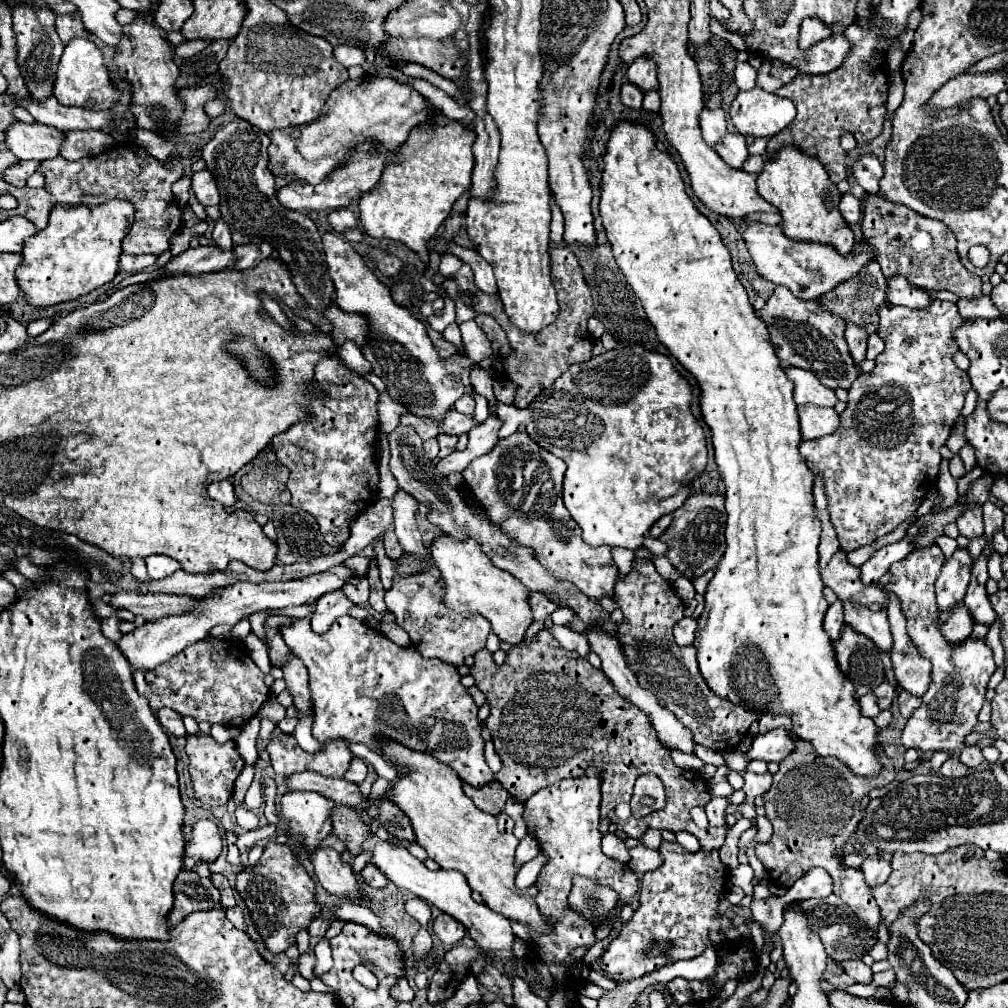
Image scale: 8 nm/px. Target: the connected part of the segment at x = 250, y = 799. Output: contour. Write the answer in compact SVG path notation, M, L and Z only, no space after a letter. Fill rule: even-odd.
M255 769L254 780L246 793L244 803L249 809L258 808L263 803L261 769Z

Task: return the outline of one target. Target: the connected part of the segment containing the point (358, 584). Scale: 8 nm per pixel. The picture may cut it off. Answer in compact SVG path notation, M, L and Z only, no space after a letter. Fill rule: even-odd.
M355 579L355 583L347 583L343 591L355 605L365 605L369 601L369 581L367 579Z

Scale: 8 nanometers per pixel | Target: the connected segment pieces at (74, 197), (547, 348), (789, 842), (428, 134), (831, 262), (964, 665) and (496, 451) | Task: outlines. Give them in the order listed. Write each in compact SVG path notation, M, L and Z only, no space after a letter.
M111 147L101 155L83 157L79 161L67 161L59 155L55 159L43 161L39 171L45 175L45 189L53 195L55 203L61 205L97 205L109 199L131 199L135 203L135 221L123 239L123 251L131 255L161 255L165 249L169 249L169 237L181 227L181 211L173 203L171 185L183 175L183 169L176 156L168 158L173 163L172 168L168 169L165 162L145 155L141 149L135 153L141 157L135 159L135 155L129 155L129 147Z
M551 243L549 247L551 253L551 277L553 277L553 287L557 291L557 299L559 299L559 315L557 319L545 327L543 331L535 333L535 335L527 335L523 331L519 331L513 323L509 323L507 315L503 313L503 307L499 303L499 299L479 291L473 283L473 275L471 275L471 267L463 265L453 277L457 279L457 285L461 291L465 293L473 293L473 307L479 313L487 313L491 317L497 319L497 323L505 329L507 333L507 341L513 347L515 355L505 359L505 367L503 367L503 375L507 379L511 379L513 383L519 385L517 395L515 395L515 407L523 409L527 407L537 395L539 391L551 387L551 383L555 383L557 377L561 377L573 363L583 363L591 357L591 347L593 347L593 339L587 328L587 319L593 315L593 301L591 301L591 291L583 279L581 273L581 265L579 259L575 257L575 253L567 247L557 247Z
M795 739L795 749L779 763L779 771L773 775L771 789L765 799L767 819L773 825L773 837L767 843L757 843L757 859L765 865L771 879L777 885L789 887L797 881L805 867L823 867L833 877L835 895L859 915L859 919L877 931L879 907L865 885L863 871L847 867L841 859L841 851L855 833L861 819L859 803L861 799L877 787L885 787L895 779L891 759L879 749L879 759L883 763L883 773L877 777L857 777L839 759L819 757L811 743Z
M427 121L413 129L409 139L397 151L397 163L383 169L379 183L359 199L359 219L371 237L397 239L419 253L423 263L429 263L427 239L435 235L439 225L451 211L451 205L471 187L471 171L475 157L471 145L475 131L451 121L441 125Z
M737 219L737 225L749 247L749 253L755 261L759 275L775 285L787 287L799 299L817 299L823 293L833 291L839 283L845 283L853 275L857 275L867 263L875 261L875 249L867 241L861 241L861 247L863 247L861 253L851 251L849 255L841 255L839 251L823 243L797 241L797 239L785 237L781 225L763 225L763 223L747 225L745 219L741 221Z
M929 547L923 551L913 551L907 559L893 563L893 579L887 583L899 599L903 613L907 615L907 631L913 643L919 647L923 657L933 663L931 683L925 695L921 697L921 707L907 719L907 725L901 733L901 743L905 747L915 747L921 751L959 751L965 747L965 737L975 731L979 723L977 715L983 707L985 691L989 677L995 673L993 653L983 639L965 639L965 643L951 647L937 629L939 607L935 603L935 579L945 563L943 551L939 547Z
M517 431L501 439L483 457L477 457L463 471L463 479L473 497L487 511L489 519L499 523L503 533L517 543L531 547L541 567L547 567L559 581L569 581L589 599L599 601L603 595L613 595L617 567L609 547L591 547L583 543L579 525L571 519L561 499L565 469L567 465L563 459L543 451L543 447L531 441L527 433Z

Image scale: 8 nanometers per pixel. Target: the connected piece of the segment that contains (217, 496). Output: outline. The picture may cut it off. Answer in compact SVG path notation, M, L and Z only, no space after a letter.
M223 479L219 483L211 483L211 487L207 487L207 493L211 499L219 501L221 505L229 507L233 505L237 499L235 499L235 491L233 491L233 479Z

